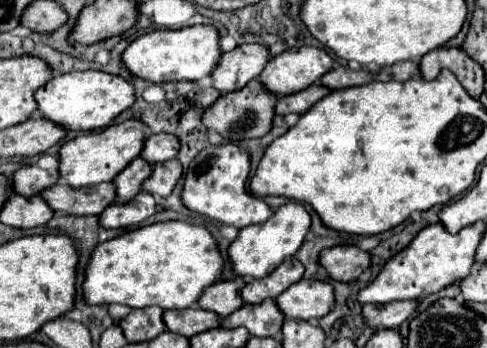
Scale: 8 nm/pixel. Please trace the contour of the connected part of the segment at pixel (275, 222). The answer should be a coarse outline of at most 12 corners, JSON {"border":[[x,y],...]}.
{"border":[[297,202],[239,230],[227,250],[237,276],[265,278],[293,256],[311,218]]}

